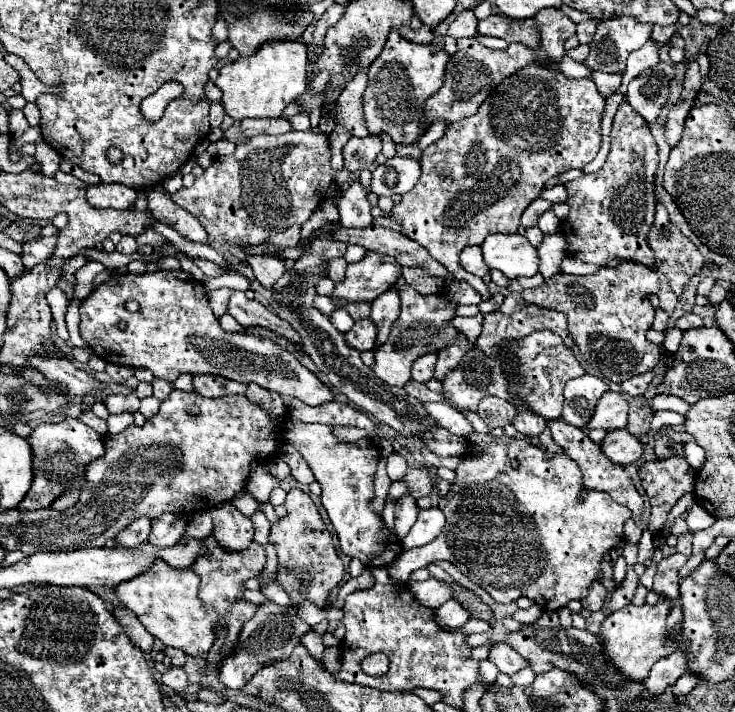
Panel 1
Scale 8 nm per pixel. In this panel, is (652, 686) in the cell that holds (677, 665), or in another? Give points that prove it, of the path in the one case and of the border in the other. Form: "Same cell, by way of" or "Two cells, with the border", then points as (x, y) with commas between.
Same cell, by way of (664, 676)

